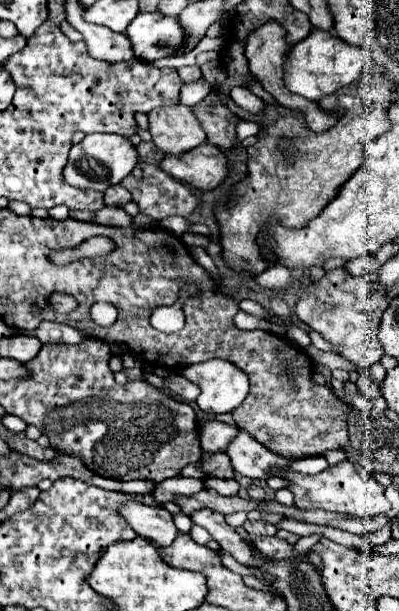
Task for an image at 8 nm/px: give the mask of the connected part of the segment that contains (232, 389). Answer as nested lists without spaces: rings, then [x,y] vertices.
[[[208,360],[200,364],[192,364],[188,368],[182,368],[182,376],[186,376],[190,382],[200,386],[200,398],[196,400],[200,410],[208,414],[224,414],[232,412],[236,406],[240,406],[248,394],[248,376],[234,364],[226,360]]]

